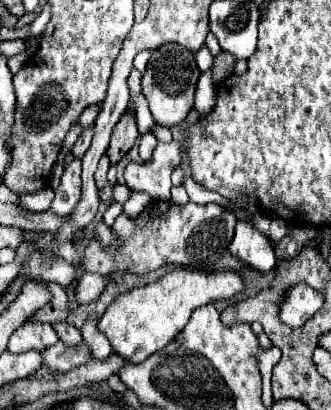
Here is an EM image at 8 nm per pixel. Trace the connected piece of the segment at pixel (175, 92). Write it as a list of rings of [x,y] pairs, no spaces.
[[[166,44],[152,52],[152,58],[142,76],[142,92],[148,100],[148,106],[150,106],[150,112],[156,120],[156,124],[172,128],[172,126],[184,122],[184,118],[188,116],[188,112],[194,106],[194,90],[196,90],[198,76],[200,76],[200,70],[196,66],[194,54],[190,50],[186,50],[184,46]]]

